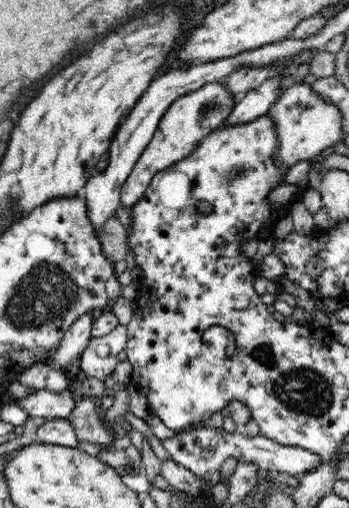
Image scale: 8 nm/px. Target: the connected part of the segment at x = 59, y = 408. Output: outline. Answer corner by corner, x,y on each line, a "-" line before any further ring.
69,389
64,392
37,390
16,402
29,416
51,419
67,419
75,408
74,396

